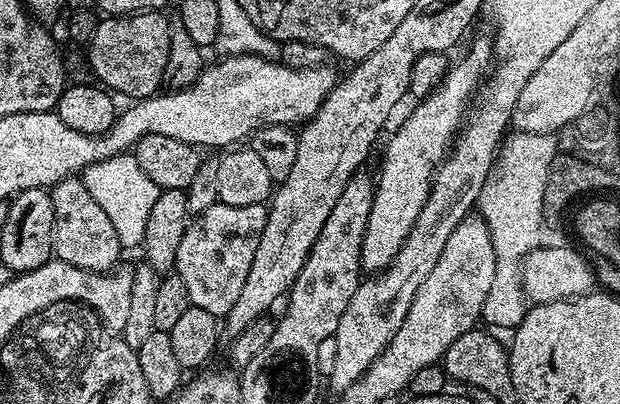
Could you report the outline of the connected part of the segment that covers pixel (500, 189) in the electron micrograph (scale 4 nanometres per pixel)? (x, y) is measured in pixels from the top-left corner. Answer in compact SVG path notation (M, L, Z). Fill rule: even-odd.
M516 131L515 137L502 145L497 167L489 182L481 190L477 205L478 215L489 226L493 250L497 254L497 270L481 317L487 328L509 326L515 328L525 318L529 301L521 283L521 261L540 247L539 235L543 232L544 176L551 160L551 140L536 139L530 132Z

